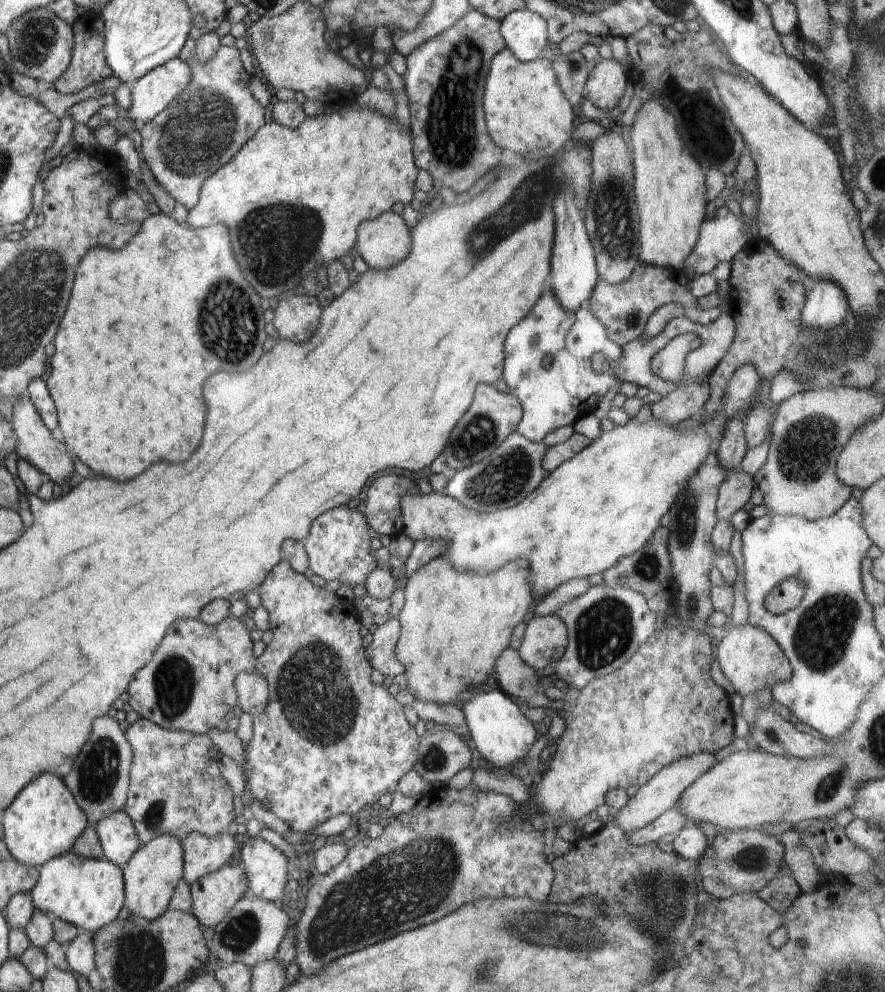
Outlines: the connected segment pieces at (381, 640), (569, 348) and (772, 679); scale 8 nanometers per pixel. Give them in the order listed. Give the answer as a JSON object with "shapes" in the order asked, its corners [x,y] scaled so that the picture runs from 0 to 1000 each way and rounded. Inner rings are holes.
{"shapes":[[[[441,622],[432,631],[423,632],[420,647],[412,654],[415,665],[421,674],[444,684],[459,677],[459,673],[449,663],[452,637],[451,625]]],[[[619,294],[606,304],[599,319],[594,319],[574,335],[569,347],[569,385],[591,411],[591,419],[583,435],[601,447],[612,447],[621,435],[668,418],[679,400],[696,384],[692,374],[699,371],[704,350],[687,343],[682,328],[670,318],[663,306],[653,310],[653,315],[649,317],[651,323],[638,340],[631,335],[625,337],[624,296]],[[678,358],[687,363],[689,375],[673,375],[670,372],[669,363]]],[[[823,628],[820,637],[811,649],[811,662],[816,677],[838,703],[860,697],[861,694],[888,686],[894,681],[894,670],[877,645],[862,634],[847,630],[829,632]]]]}

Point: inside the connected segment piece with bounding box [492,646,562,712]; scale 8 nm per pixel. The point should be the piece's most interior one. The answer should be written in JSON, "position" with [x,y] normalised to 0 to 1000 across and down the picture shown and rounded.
{"position":[577,680]}

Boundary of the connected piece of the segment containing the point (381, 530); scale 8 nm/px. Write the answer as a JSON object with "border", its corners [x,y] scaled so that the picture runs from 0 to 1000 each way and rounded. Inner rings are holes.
{"border":[[[427,480],[414,496],[412,526],[421,539],[447,541],[456,536],[452,502],[460,497],[475,497],[472,490],[456,480]]]}

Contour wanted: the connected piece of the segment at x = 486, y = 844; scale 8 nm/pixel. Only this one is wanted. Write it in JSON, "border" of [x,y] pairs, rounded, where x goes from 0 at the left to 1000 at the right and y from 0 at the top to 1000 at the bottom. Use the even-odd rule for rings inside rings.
{"border":[[[533,789],[523,796],[513,796],[513,794],[508,794],[505,790],[497,790],[487,794],[480,802],[475,802],[470,811],[463,818],[447,824],[441,824],[438,831],[434,834],[434,839],[426,845],[416,844],[410,838],[407,839],[402,847],[394,851],[393,861],[391,861],[391,864],[382,873],[375,875],[375,878],[371,879],[371,881],[360,881],[358,879],[353,881],[353,895],[348,897],[348,901],[346,900],[346,915],[341,918],[341,925],[336,930],[336,962],[333,966],[339,980],[346,983],[355,983],[363,979],[369,971],[382,967],[384,964],[398,961],[400,958],[407,958],[411,954],[418,954],[423,950],[429,950],[429,948],[434,948],[438,944],[445,944],[445,942],[450,942],[454,938],[463,938],[463,935],[484,931],[488,927],[495,927],[495,925],[508,921],[511,917],[522,915],[522,911],[527,913],[527,909],[533,911],[542,906],[565,906],[569,904],[594,904],[606,909],[618,909],[627,880],[623,872],[616,867],[616,845],[614,839],[608,839],[599,828],[585,828],[584,834],[576,836],[572,834],[573,830],[583,826],[584,822],[588,821],[586,810],[581,808],[576,802],[556,797],[540,798]]]}

